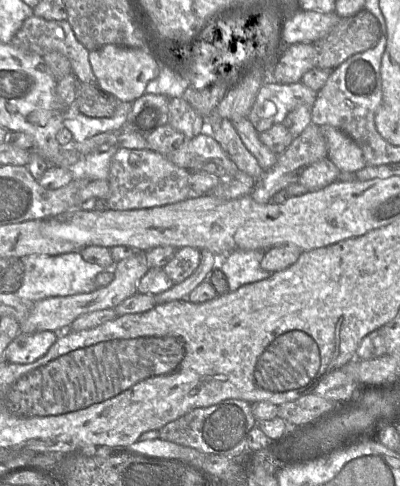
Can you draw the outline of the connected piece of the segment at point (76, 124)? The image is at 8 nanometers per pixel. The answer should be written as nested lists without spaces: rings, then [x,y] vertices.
[[[121,102],[110,117],[94,118],[78,114],[75,118],[64,120],[63,126],[72,133],[74,142],[83,142],[103,132],[120,130],[132,106],[133,102]]]

